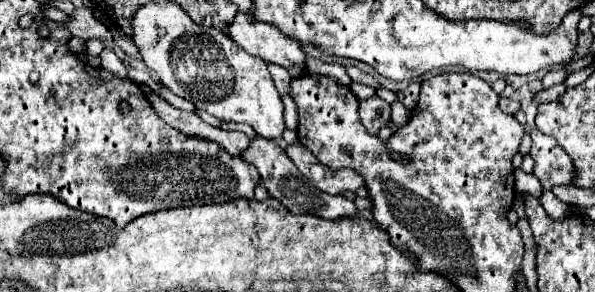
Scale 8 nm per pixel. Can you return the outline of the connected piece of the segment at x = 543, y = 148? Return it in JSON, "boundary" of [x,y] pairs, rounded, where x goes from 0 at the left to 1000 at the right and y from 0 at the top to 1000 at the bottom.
{"boundary":[[[903,438],[892,452],[892,534],[899,548],[896,596],[906,610],[916,651],[936,630],[960,630],[963,562],[960,541],[939,507],[933,473],[919,473]]]}

